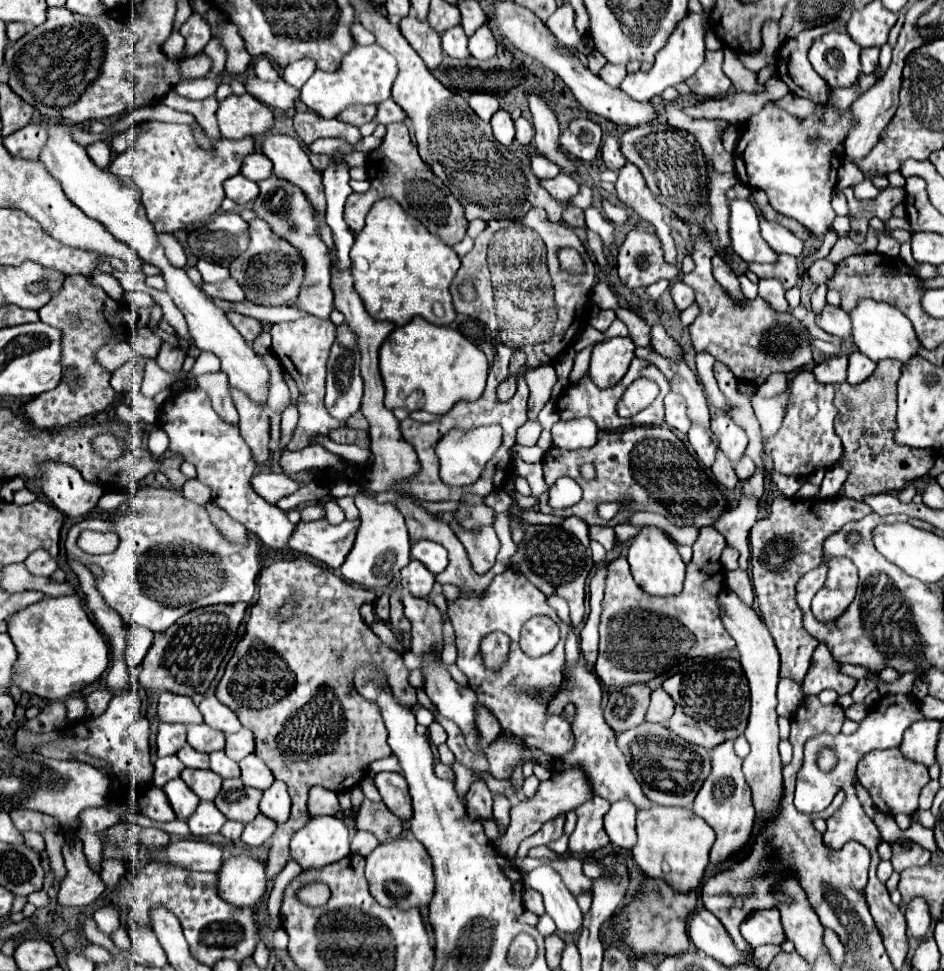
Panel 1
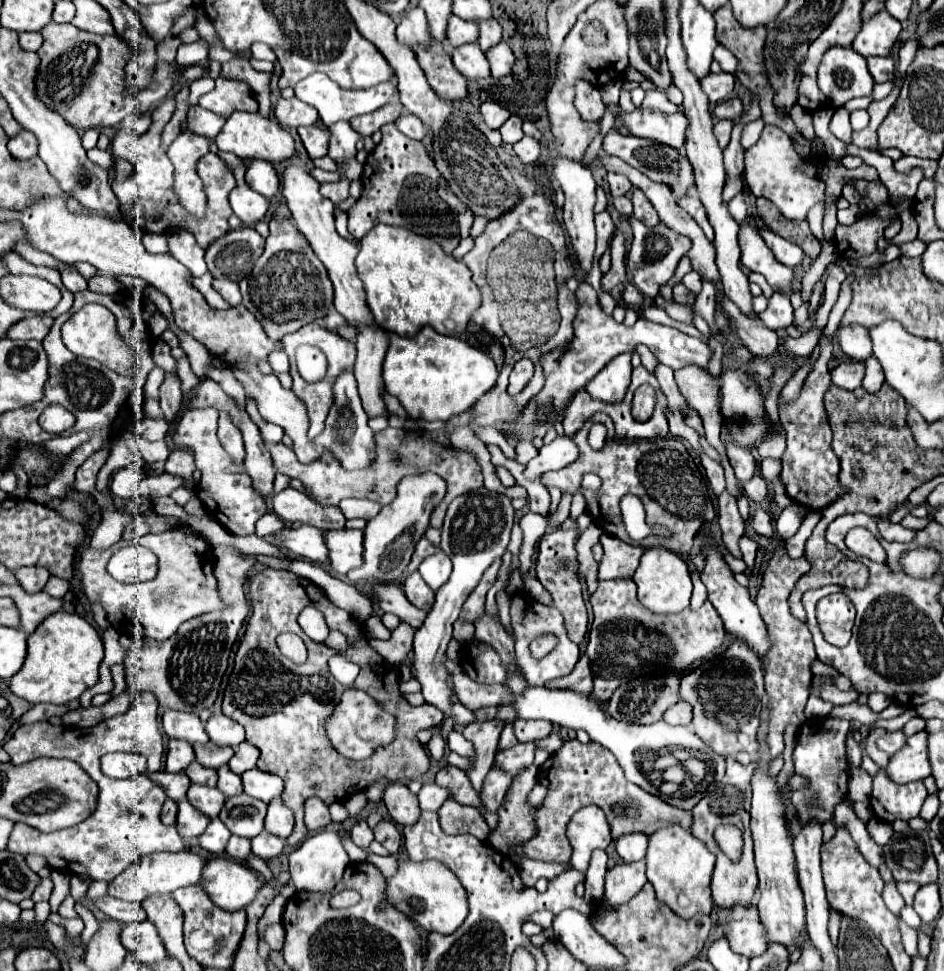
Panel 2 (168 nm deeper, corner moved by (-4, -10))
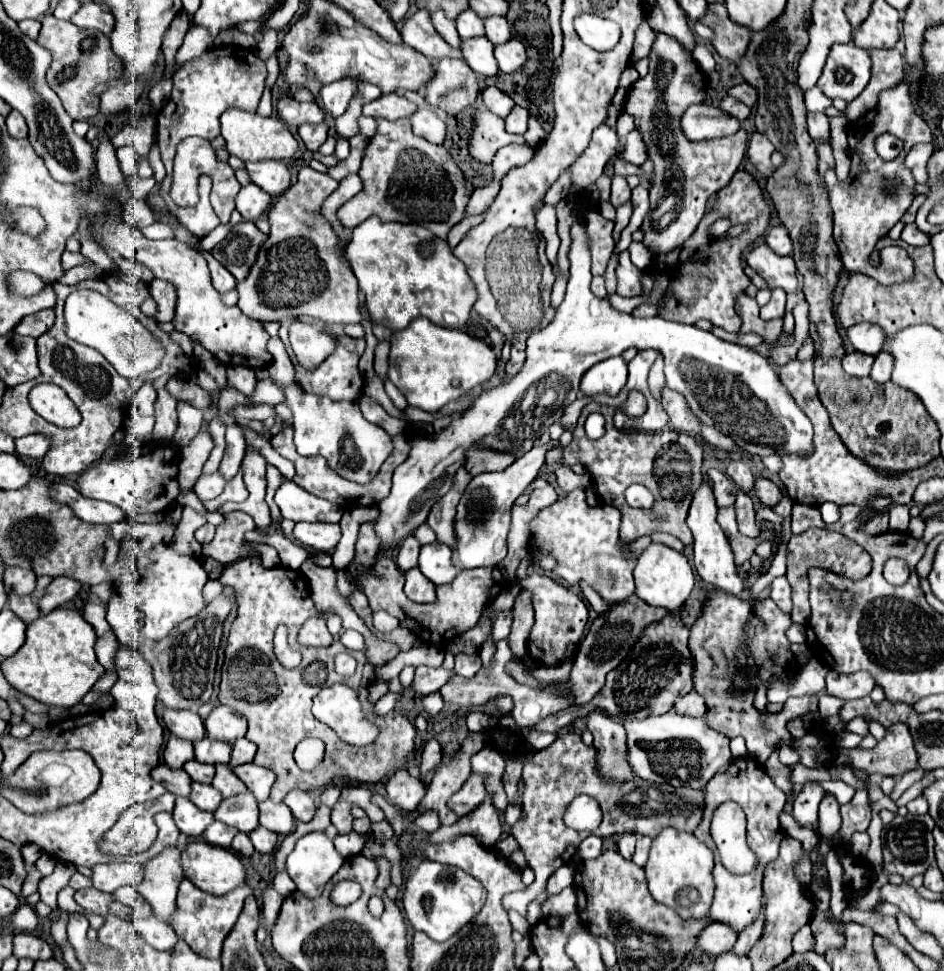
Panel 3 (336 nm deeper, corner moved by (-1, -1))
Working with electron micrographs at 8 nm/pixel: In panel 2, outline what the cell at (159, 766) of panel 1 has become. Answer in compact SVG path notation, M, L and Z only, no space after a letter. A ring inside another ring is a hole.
M158 770L156 774L150 774L152 782L156 782L158 786L164 788L166 796L172 798L174 802L178 802L180 798L186 798L186 790L190 786L188 782L188 776L184 772L176 772L176 774L170 774L170 772L164 772L164 770Z

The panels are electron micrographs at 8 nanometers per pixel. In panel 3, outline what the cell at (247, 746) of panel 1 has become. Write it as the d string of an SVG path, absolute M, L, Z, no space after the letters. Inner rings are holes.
M245 737L237 739L233 743L229 765L237 767L237 765L243 765L243 763L251 763L253 757L255 757L255 751L257 751L257 745L253 745L249 739L245 739Z

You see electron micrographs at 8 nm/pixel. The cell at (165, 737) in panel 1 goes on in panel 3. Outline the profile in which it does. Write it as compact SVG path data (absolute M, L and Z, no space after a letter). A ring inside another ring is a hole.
M171 737L167 747L165 747L165 751L163 751L163 759L165 759L167 767L181 769L185 761L193 759L193 745L191 745L191 741Z

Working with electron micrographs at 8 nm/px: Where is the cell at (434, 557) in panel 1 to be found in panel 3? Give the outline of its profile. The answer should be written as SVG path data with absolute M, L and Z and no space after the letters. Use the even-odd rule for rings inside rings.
M431 543L421 547L419 569L435 585L445 585L453 581L459 573L459 569L451 561L451 549L443 543Z

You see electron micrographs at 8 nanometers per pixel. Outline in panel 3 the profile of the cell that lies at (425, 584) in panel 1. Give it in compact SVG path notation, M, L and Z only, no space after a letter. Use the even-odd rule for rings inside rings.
M415 567L405 575L405 595L415 603L435 603L435 585Z

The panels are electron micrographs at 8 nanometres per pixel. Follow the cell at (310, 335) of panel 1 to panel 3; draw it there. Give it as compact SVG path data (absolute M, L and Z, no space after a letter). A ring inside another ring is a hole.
M280 327L279 337L281 337L281 341L283 341L283 345L285 345L285 349L287 349L287 353L289 353L291 361L293 361L293 365L295 365L295 369L297 369L297 383L299 383L305 391L315 393L315 395L319 395L319 397L329 397L329 399L333 399L333 401L357 399L357 397L359 397L359 391L361 391L361 387L363 387L363 385L361 385L361 383L363 383L363 377L361 377L361 373L359 373L359 359L361 359L363 351L365 351L365 339L353 339L353 337L347 337L347 335L343 335L342 337L333 334L331 331L327 332L331 333L336 339L337 349L335 349L321 365L317 365L317 369L313 369L313 371L305 369L303 365L297 365L297 359L293 357L293 351L291 351L291 345L289 345L289 339L287 339L287 327Z

